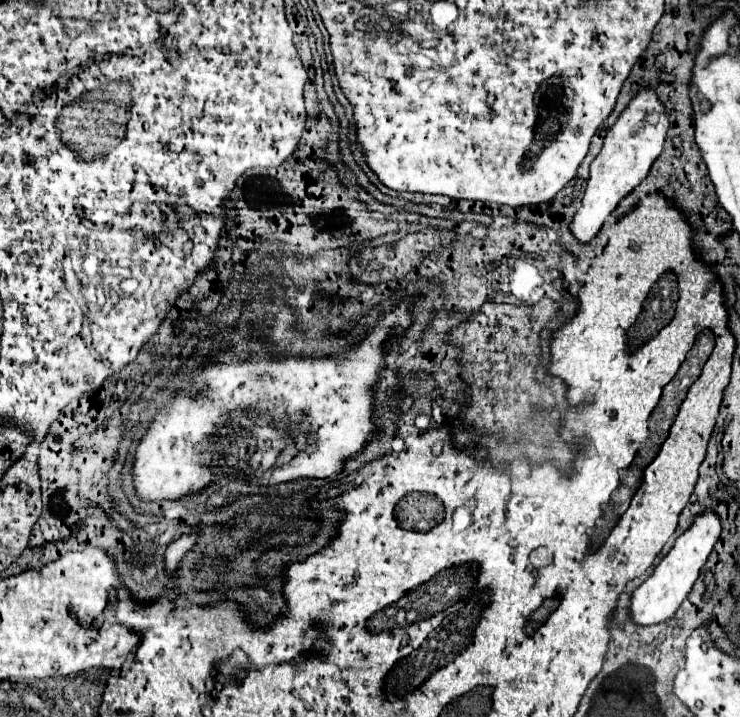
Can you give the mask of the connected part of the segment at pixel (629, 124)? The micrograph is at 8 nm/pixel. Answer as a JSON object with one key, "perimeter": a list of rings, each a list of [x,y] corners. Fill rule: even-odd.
{"perimeter":[[[652,86],[642,88],[630,104],[624,108],[612,130],[604,138],[600,154],[590,164],[590,178],[570,230],[580,242],[590,242],[602,228],[608,214],[618,206],[618,202],[632,192],[648,174],[652,162],[660,156],[666,132],[670,128],[670,114]]]}

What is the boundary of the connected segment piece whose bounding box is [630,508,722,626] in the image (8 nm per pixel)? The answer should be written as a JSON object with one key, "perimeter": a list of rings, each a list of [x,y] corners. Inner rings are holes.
{"perimeter":[[[708,508],[704,510],[702,514],[694,516],[694,522],[692,526],[682,532],[672,550],[662,558],[662,562],[652,570],[650,578],[646,578],[636,590],[634,590],[634,596],[632,596],[632,618],[634,622],[642,624],[642,626],[648,626],[648,624],[658,624],[658,622],[664,622],[668,618],[672,618],[676,614],[676,610],[680,608],[680,604],[684,602],[684,598],[688,596],[688,592],[692,590],[702,566],[706,564],[710,552],[714,550],[714,544],[718,542],[720,538],[720,530],[722,530],[722,522],[720,522],[720,516]]]}

